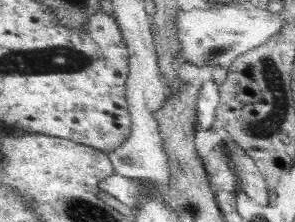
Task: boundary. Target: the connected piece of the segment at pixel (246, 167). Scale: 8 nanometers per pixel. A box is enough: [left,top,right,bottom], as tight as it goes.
[219,138,267,204]

